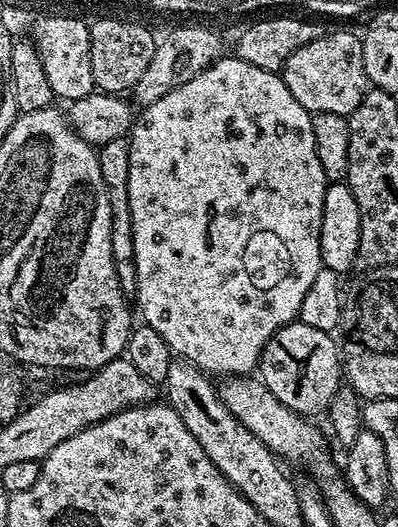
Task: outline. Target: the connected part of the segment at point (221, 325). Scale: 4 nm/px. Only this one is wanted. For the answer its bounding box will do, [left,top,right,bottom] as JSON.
[129,55,329,375]

